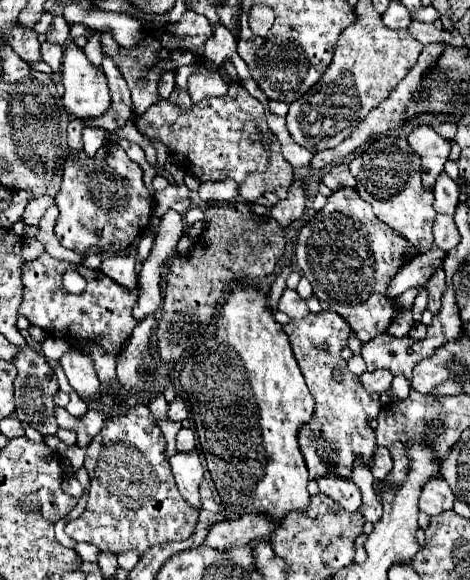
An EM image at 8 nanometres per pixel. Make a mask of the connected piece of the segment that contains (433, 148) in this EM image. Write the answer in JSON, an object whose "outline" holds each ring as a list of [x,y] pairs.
{"outline":[[[416,126],[408,136],[408,144],[412,152],[420,156],[422,186],[434,188],[434,182],[442,174],[444,164],[448,160],[450,144],[442,140],[432,126]]]}

